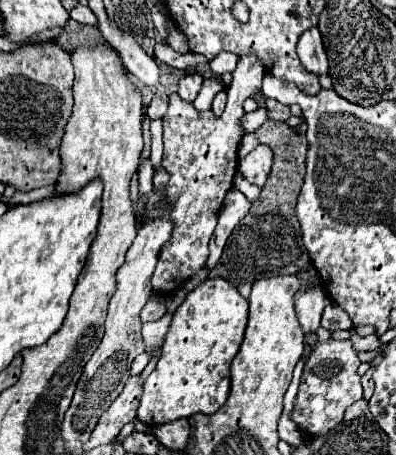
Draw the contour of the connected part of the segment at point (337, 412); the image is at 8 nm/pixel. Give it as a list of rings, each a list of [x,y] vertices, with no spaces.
[[[328,340],[316,344],[316,348],[310,352],[308,362],[304,364],[302,382],[300,382],[300,390],[292,414],[300,430],[310,432],[314,436],[324,436],[330,428],[342,422],[346,408],[362,398],[358,366],[360,366],[358,352],[350,346],[348,340],[344,342]]]

